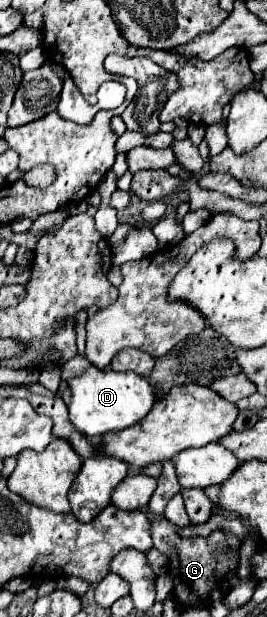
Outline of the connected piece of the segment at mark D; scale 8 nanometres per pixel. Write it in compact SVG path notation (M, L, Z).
M89 366L83 374L69 378L67 386L71 390L69 402L71 424L87 438L103 436L105 432L123 430L129 428L131 424L137 424L149 414L157 400L147 378L135 372L115 372L111 368L99 370L95 366Z

